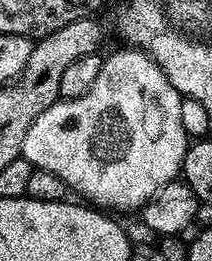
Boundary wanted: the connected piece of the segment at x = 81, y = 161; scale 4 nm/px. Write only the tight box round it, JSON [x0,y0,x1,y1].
[22,48,190,212]

